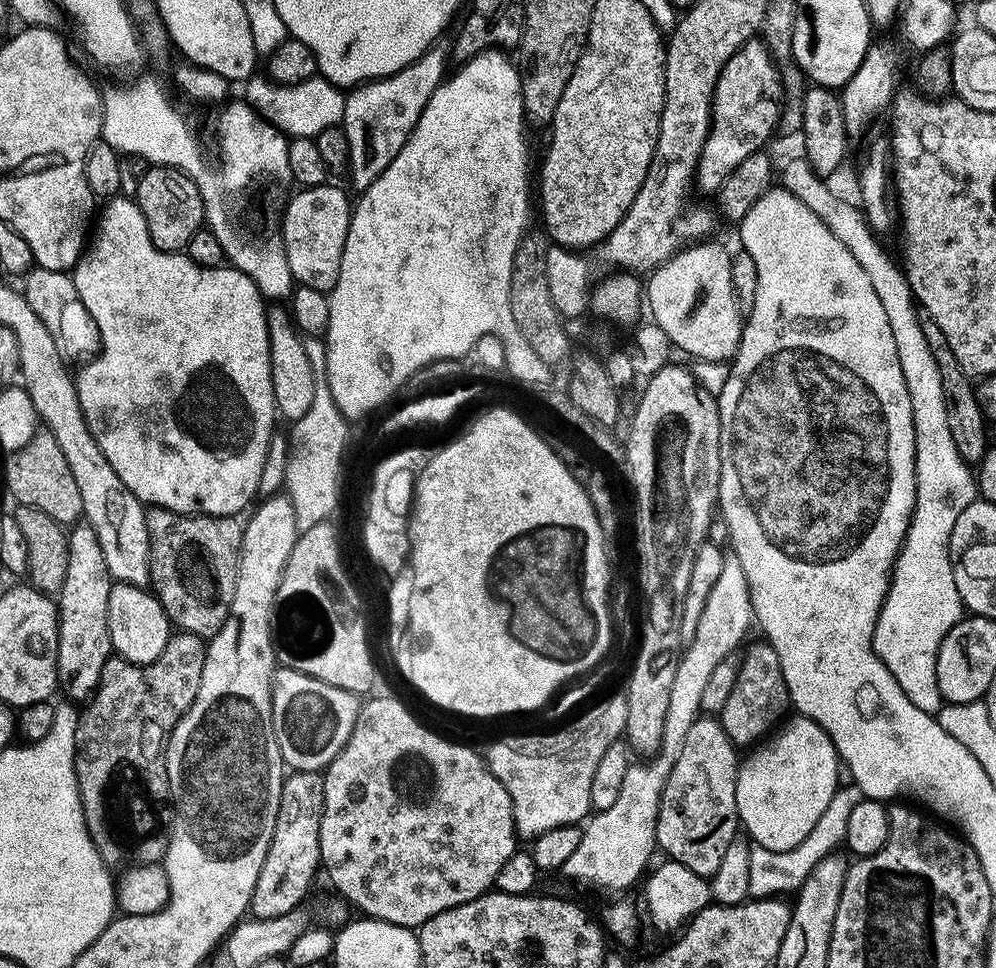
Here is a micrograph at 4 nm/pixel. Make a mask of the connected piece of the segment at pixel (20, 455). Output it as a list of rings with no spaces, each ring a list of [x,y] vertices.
[[[44,430],[39,433],[37,446],[19,448],[17,452],[7,453],[8,461],[4,464],[4,484],[10,495],[16,499],[17,505],[25,504],[34,510],[42,510],[53,514],[60,512],[83,513],[82,493],[78,491],[78,482],[74,482],[74,474],[70,474],[70,466],[66,462],[66,454],[58,446],[52,433]]]

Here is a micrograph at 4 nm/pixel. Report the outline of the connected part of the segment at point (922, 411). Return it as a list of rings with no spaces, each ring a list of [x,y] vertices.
[[[807,159],[792,160],[784,168],[783,187],[810,206],[810,210],[814,210],[814,214],[818,214],[821,222],[832,231],[834,238],[838,238],[838,242],[842,242],[842,246],[858,258],[858,266],[866,270],[866,278],[870,278],[870,286],[874,286],[874,294],[878,294],[882,310],[886,310],[886,322],[890,322],[890,334],[894,334],[898,362],[910,394],[916,435],[916,501],[904,545],[892,568],[890,590],[880,607],[872,647],[877,656],[891,667],[894,678],[908,693],[910,702],[914,702],[918,710],[935,714],[942,707],[936,677],[938,650],[942,646],[942,638],[946,638],[949,630],[966,612],[954,580],[949,552],[951,531],[962,510],[977,501],[978,480],[973,469],[958,454],[954,437],[950,435],[946,397],[942,395],[942,374],[938,374],[938,362],[934,362],[926,334],[922,334],[921,313],[907,276],[901,265],[888,257],[887,250],[880,245],[881,237],[868,224],[863,211],[823,183],[827,184]]]

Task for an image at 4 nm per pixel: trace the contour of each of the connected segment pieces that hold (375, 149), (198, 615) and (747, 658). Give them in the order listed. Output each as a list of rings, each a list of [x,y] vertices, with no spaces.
[[[433,46],[402,70],[389,76],[381,76],[379,80],[369,80],[353,87],[347,93],[342,131],[348,140],[346,164],[347,167],[352,167],[352,184],[357,190],[371,186],[384,173],[388,163],[401,152],[408,135],[415,130],[418,118],[422,118],[422,110],[426,110],[426,102],[430,102],[434,90],[442,83],[445,76],[444,52],[440,46]]]
[[[155,506],[147,509],[150,588],[177,629],[209,638],[228,620],[244,537],[244,524],[238,521],[236,516],[198,516]]]
[[[760,642],[748,653],[743,653],[736,685],[730,691],[725,708],[719,712],[718,719],[733,744],[752,746],[773,731],[774,725],[785,715],[784,707],[787,709],[789,704],[788,687],[782,678],[782,666],[778,662],[778,654],[767,642]]]

